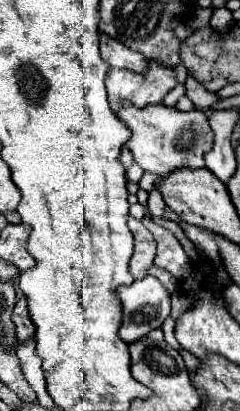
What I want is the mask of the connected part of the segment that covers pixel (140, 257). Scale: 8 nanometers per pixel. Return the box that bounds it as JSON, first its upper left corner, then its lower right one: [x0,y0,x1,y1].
[129,220,155,280]

